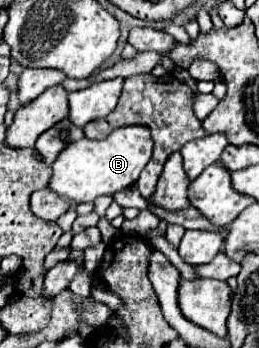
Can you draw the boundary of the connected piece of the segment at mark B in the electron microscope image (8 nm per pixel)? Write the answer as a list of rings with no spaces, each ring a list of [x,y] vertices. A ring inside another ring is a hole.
[[[139,125],[121,127],[101,141],[83,137],[81,141],[75,141],[65,147],[65,151],[61,151],[61,155],[53,161],[53,173],[47,187],[55,195],[75,203],[95,201],[101,195],[115,195],[117,191],[131,187],[139,179],[139,173],[151,161],[151,151],[151,133],[147,127]]]

